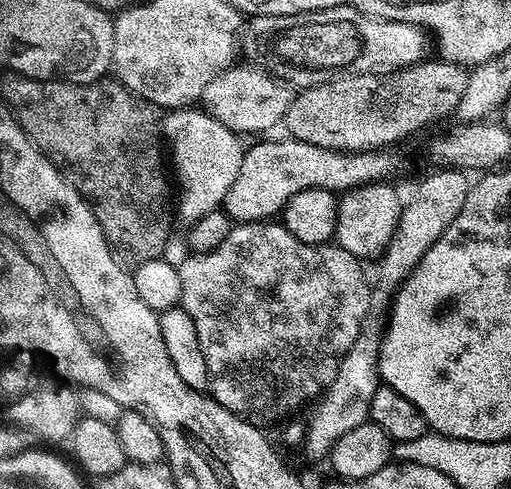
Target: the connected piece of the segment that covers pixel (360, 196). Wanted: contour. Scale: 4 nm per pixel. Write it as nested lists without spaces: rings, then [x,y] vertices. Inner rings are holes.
[[[389,182],[366,183],[343,192],[337,200],[336,234],[337,246],[359,259],[379,256],[396,232],[403,207],[397,191]]]

